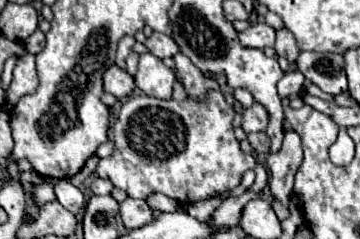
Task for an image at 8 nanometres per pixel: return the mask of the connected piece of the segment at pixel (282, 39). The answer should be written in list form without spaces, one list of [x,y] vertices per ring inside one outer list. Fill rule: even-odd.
[[[282,28],[282,30],[276,32],[274,50],[276,50],[278,56],[288,58],[288,62],[296,62],[298,54],[300,54],[300,50],[298,50],[298,46],[296,46],[296,38],[294,38],[286,28]]]

